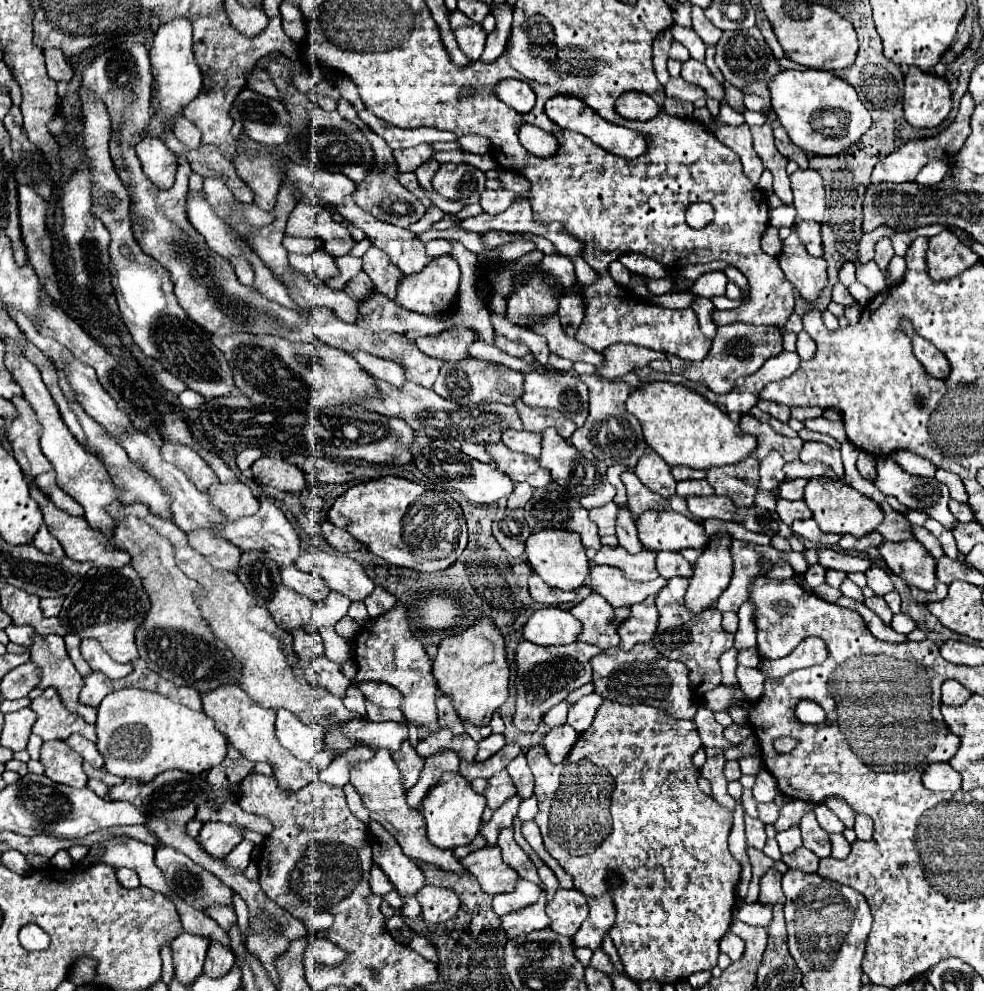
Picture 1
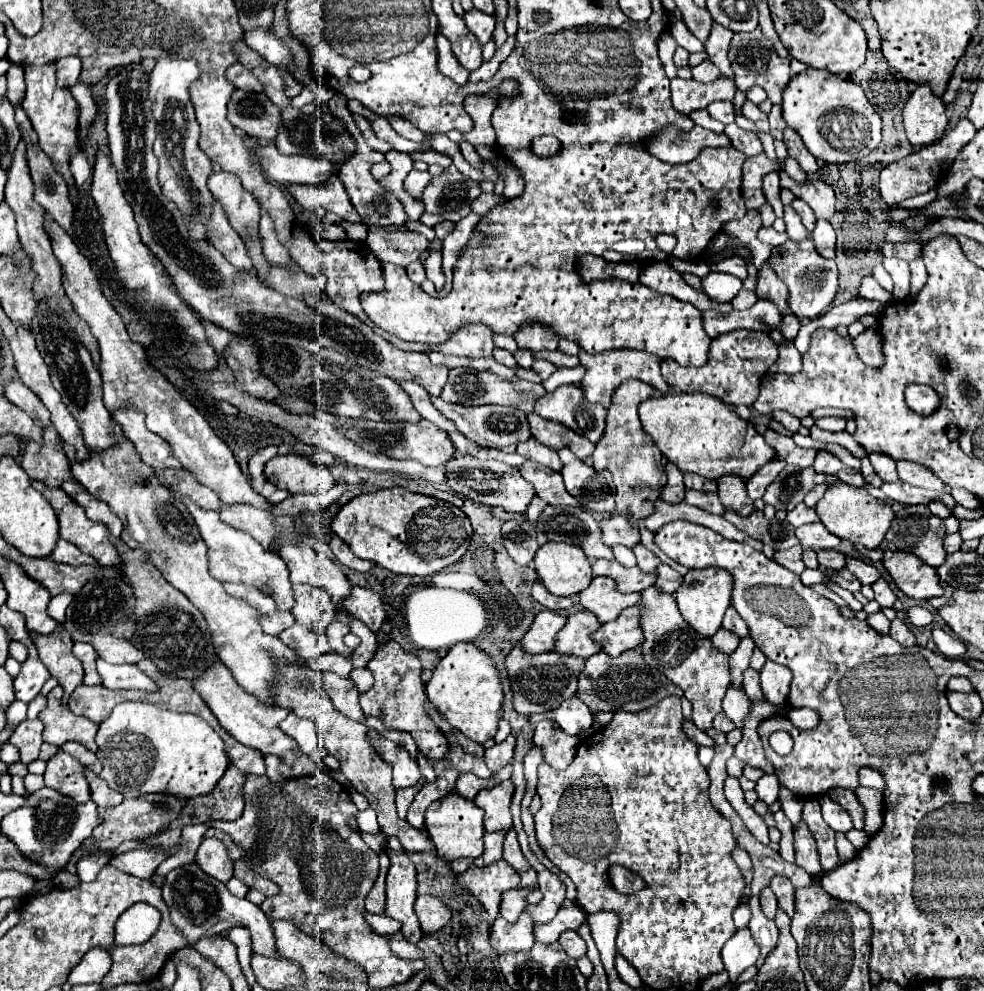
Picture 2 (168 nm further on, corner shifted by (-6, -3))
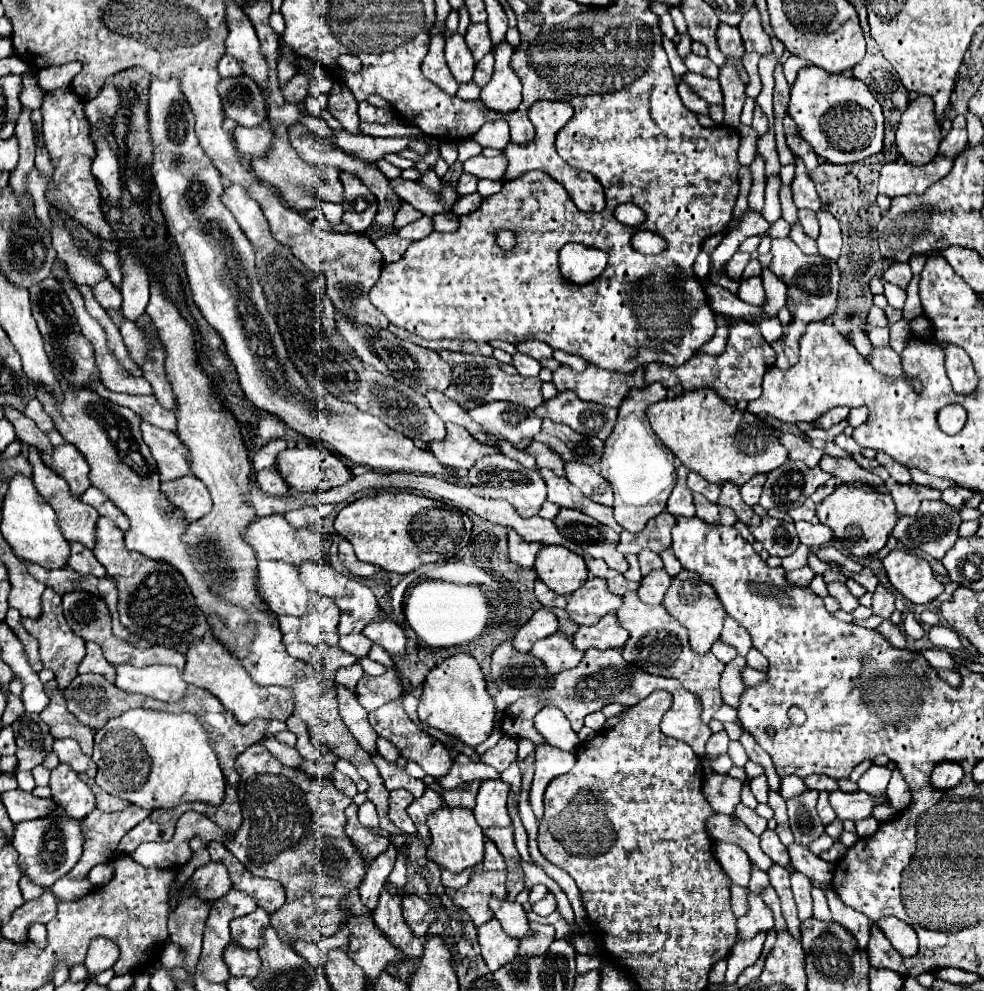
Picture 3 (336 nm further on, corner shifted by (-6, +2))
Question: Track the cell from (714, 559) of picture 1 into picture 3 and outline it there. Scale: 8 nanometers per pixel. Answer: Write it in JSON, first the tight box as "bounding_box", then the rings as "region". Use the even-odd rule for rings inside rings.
{"bounding_box":[662,571,726,655],"region":[[[680,571],[672,579],[672,585],[668,587],[668,593],[664,595],[662,605],[668,609],[668,613],[676,621],[680,621],[688,629],[688,641],[696,655],[708,653],[710,647],[718,641],[726,613],[724,613],[724,607],[720,605],[720,599],[716,597],[716,593],[712,593],[712,587],[704,585],[700,581],[700,577],[696,577],[696,573]]]}

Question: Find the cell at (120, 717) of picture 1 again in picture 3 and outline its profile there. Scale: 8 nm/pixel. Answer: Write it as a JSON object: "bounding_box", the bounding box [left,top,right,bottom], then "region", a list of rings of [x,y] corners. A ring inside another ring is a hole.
{"bounding_box":[92,709,226,809],"region":[[[132,709],[106,723],[94,737],[92,761],[98,767],[96,783],[110,795],[126,799],[146,809],[172,809],[180,803],[202,801],[208,805],[222,805],[226,781],[218,765],[216,753],[212,753],[208,733],[192,713],[166,713],[150,709]]]}

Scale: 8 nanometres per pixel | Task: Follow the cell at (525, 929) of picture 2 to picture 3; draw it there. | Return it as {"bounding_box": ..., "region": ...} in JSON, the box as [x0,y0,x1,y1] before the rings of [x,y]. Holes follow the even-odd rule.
{"bounding_box":[478,919,518,973],"region":[[[492,919],[478,927],[478,943],[480,943],[480,955],[488,965],[490,973],[508,965],[508,961],[516,957],[518,941],[502,931],[498,919]]]}

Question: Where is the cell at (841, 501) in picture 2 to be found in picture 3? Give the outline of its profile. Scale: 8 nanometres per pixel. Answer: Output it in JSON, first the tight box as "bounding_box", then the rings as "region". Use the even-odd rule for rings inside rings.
{"bounding_box":[816,485,898,557],"region":[[[840,485],[828,499],[818,505],[816,515],[822,525],[828,525],[832,529],[832,535],[840,539],[844,543],[842,547],[846,547],[848,553],[852,553],[854,557],[868,557],[872,553],[878,553],[886,545],[898,521],[892,497],[878,493],[868,485]]]}

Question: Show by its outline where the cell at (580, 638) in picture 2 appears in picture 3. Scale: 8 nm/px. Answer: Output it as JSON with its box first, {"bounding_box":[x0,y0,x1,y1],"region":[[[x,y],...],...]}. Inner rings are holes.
{"bounding_box":[530,631,584,675],"region":[[[560,631],[554,633],[554,637],[536,641],[530,653],[546,665],[548,673],[554,675],[572,669],[572,665],[578,665],[580,657],[584,655],[584,653],[576,653],[576,649],[572,649],[572,639]]]}

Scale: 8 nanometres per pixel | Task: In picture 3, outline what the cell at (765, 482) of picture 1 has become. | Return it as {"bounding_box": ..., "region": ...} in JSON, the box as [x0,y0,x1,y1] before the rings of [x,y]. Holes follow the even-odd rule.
{"bounding_box":[740,475,766,507],"region":[[[760,475],[760,477],[752,477],[752,481],[748,481],[748,485],[740,487],[740,493],[742,493],[742,499],[746,505],[754,507],[758,503],[764,481],[766,481],[766,475]]]}

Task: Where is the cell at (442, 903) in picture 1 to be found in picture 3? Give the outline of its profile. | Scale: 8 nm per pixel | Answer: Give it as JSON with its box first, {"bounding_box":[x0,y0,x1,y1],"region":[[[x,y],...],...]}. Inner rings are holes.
{"bounding_box":[402,895,438,937],"region":[[[404,895],[402,897],[402,913],[416,937],[426,937],[428,927],[438,917],[436,911],[432,907],[428,907],[428,903],[418,895]]]}

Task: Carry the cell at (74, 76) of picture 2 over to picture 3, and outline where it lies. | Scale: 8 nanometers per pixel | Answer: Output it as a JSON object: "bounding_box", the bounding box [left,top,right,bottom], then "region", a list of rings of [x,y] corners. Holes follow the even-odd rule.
{"bounding_box":[38,61,82,91],"region":[[[72,61],[72,63],[66,63],[66,65],[58,65],[58,67],[46,67],[46,69],[40,69],[38,83],[46,91],[66,89],[66,87],[70,87],[72,79],[80,73],[80,69],[82,69],[82,65],[78,61]]]}

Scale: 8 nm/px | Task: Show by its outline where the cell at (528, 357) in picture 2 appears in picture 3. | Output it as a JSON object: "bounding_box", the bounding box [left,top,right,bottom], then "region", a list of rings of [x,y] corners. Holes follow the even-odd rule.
{"bounding_box":[512,353,542,377],"region":[[[516,353],[516,355],[514,355],[512,365],[514,365],[516,371],[518,371],[520,375],[524,375],[524,377],[538,377],[538,373],[540,373],[540,369],[542,369],[536,359],[532,359],[532,357],[528,357],[528,355],[522,355],[522,353]]]}

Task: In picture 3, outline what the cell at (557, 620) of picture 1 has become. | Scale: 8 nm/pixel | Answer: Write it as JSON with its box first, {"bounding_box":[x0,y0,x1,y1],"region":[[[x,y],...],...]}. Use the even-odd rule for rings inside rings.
{"bounding_box":[512,609,558,653],"region":[[[538,609],[528,623],[524,623],[520,627],[520,631],[514,635],[512,639],[512,645],[514,649],[526,653],[532,649],[532,645],[538,641],[538,639],[544,639],[544,637],[550,637],[558,631],[558,619],[552,611],[548,609]]]}

